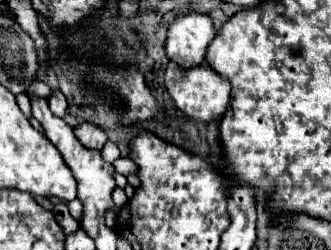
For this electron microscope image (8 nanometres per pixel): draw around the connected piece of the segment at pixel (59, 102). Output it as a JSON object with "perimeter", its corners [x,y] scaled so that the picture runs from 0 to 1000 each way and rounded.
{"perimeter":[[[157,360],[157,376],[145,384],[145,424],[169,464],[187,472],[187,464],[196,464],[199,440],[205,440],[205,400],[181,360]]]}

